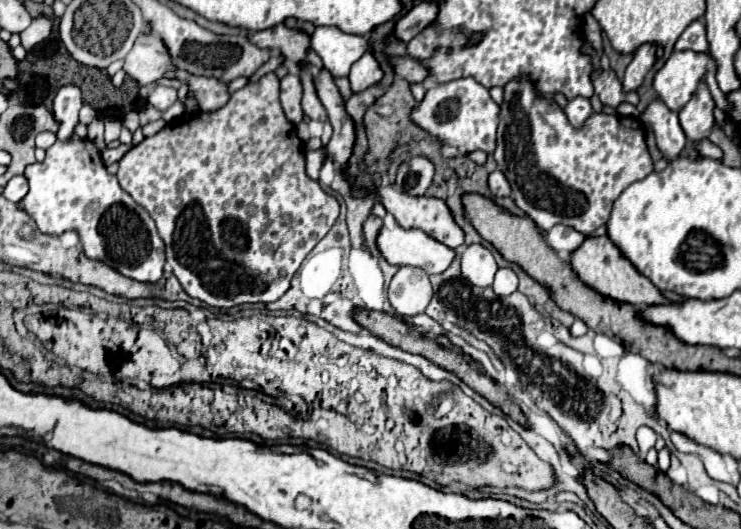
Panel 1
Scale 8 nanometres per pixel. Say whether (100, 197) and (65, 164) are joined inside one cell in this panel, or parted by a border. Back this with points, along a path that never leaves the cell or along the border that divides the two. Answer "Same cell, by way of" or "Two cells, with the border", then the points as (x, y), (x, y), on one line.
Same cell, by way of (81, 183)

